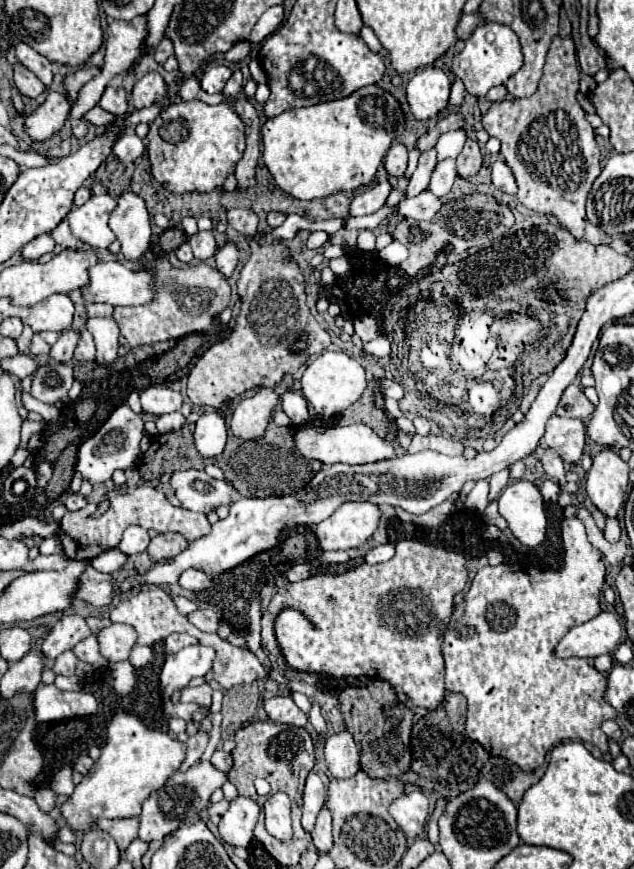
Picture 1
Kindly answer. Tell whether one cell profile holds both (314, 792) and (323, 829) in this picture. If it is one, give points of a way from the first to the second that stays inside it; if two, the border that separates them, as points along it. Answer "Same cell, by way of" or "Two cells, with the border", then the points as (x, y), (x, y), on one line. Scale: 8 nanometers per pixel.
Two cells, with the border (308, 834), (314, 829), (318, 814), (325, 805)

